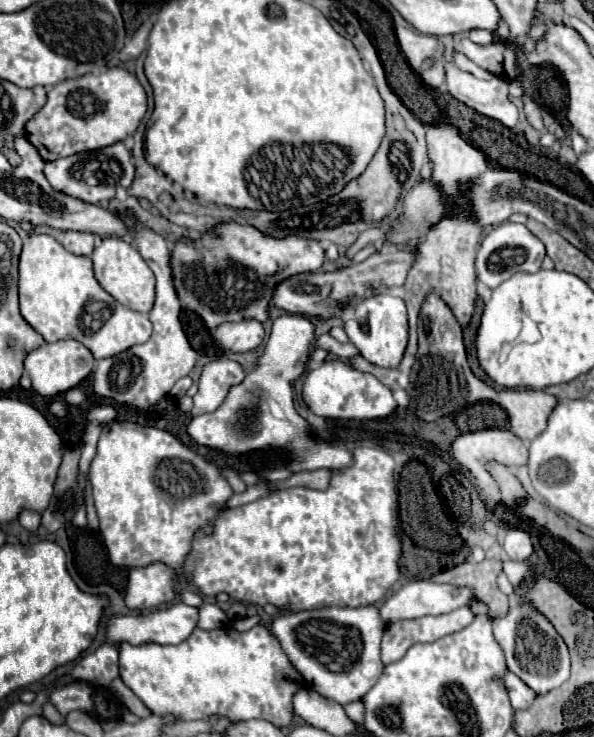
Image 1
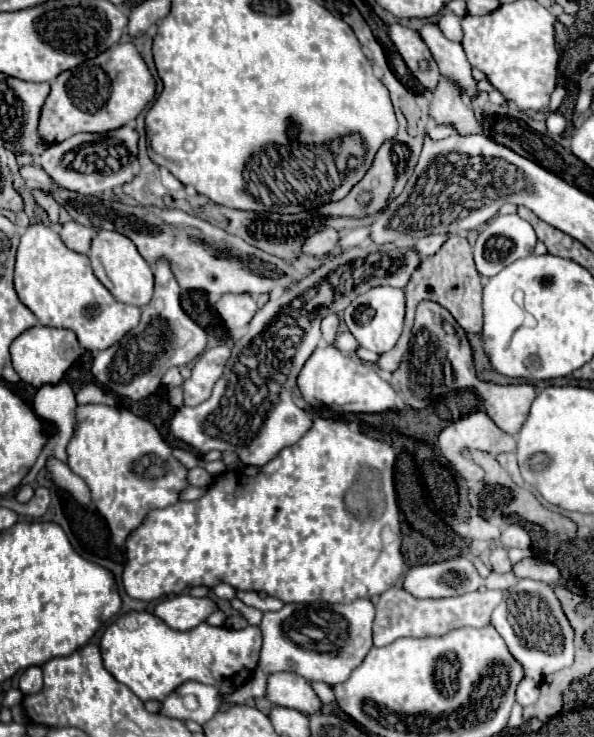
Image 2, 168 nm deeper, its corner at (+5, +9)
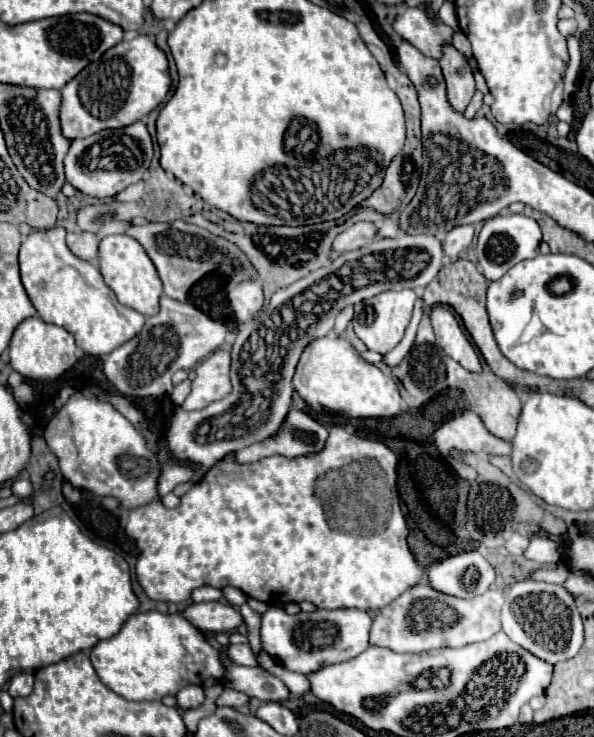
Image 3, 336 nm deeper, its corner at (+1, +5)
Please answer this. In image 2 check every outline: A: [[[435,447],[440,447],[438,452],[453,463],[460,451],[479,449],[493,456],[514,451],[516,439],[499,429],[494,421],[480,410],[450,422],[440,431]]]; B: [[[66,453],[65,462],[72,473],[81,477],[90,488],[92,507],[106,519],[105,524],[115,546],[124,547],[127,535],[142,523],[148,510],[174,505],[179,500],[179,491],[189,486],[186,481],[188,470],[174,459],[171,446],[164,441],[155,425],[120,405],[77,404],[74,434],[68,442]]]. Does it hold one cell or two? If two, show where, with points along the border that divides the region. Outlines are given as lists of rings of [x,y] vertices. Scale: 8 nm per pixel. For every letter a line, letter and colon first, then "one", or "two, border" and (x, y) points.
A: one
B: one

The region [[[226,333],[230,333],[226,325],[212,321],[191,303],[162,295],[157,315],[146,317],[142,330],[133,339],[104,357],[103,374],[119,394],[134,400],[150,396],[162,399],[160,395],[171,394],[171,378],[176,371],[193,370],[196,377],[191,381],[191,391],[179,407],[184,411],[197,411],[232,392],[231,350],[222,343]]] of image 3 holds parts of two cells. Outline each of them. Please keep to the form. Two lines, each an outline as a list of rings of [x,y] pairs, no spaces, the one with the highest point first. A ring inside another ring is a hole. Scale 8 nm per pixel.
[[[162,295],[159,299],[159,312],[157,315],[146,317],[144,326],[137,335],[120,345],[107,354],[103,359],[103,374],[106,375],[106,379],[112,383],[116,388],[117,393],[129,396],[129,398],[136,400],[137,398],[146,399],[147,397],[153,397],[156,399],[162,399],[160,395],[169,396],[173,390],[171,384],[171,378],[178,370],[186,370],[187,372],[194,371],[195,366],[206,357],[209,357],[211,353],[224,347],[224,337],[226,333],[229,334],[229,328],[226,325],[212,321],[210,316],[205,315],[202,311],[198,310],[189,302],[181,302],[176,299],[172,299],[169,295]]]
[[[224,346],[210,354],[209,357],[204,358],[195,366],[195,379],[191,381],[191,391],[188,397],[179,406],[184,411],[197,411],[205,408],[213,401],[219,401],[232,392],[232,385],[230,379],[231,371],[231,350]]]

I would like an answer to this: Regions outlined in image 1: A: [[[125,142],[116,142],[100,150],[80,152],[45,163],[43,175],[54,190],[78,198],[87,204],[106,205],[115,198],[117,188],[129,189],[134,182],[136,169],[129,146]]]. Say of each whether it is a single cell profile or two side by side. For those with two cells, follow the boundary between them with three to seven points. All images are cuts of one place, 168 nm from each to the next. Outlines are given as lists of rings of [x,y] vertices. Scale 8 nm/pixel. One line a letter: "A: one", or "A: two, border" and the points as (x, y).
A: one

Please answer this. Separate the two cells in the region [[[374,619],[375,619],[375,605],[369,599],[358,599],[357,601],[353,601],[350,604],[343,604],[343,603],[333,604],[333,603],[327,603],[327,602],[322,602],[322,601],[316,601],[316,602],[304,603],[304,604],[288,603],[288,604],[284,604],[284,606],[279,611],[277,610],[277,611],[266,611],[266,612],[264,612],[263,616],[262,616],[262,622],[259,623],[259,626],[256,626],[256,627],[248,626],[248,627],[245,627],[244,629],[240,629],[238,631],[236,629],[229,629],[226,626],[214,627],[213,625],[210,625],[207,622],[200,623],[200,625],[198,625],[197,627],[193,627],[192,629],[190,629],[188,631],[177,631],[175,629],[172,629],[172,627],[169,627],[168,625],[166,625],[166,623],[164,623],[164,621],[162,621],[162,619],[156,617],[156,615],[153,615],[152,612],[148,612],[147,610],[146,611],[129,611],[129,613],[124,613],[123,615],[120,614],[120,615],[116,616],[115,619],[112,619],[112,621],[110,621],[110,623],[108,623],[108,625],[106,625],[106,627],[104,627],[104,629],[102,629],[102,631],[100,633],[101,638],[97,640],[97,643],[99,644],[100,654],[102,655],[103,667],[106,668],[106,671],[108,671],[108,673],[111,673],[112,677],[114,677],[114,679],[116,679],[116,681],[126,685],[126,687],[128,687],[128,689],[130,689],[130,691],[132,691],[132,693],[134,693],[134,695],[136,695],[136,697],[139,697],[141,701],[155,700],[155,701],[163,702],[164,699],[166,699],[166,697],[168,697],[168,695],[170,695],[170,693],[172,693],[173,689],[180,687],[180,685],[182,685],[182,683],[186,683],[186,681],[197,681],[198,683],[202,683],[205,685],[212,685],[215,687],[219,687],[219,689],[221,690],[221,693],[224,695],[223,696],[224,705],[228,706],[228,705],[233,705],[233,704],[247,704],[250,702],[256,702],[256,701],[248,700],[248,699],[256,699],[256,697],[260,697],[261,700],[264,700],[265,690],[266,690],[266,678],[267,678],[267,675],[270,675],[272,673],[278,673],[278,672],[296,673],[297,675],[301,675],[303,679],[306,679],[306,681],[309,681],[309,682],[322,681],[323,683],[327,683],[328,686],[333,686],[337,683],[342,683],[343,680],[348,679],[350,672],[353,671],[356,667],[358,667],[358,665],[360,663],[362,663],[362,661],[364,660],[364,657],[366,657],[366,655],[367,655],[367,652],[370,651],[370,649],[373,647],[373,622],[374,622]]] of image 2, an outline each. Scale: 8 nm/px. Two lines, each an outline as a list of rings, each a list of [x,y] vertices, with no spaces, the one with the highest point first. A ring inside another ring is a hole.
[[[358,599],[357,601],[353,601],[350,604],[343,604],[343,603],[327,603],[322,601],[316,601],[312,603],[304,603],[304,604],[298,604],[298,603],[288,603],[284,604],[284,606],[278,611],[266,611],[263,613],[262,616],[262,622],[259,623],[259,629],[262,633],[262,647],[260,650],[260,656],[258,660],[258,665],[256,667],[256,670],[254,670],[254,674],[251,675],[251,680],[246,680],[239,689],[232,692],[229,695],[223,696],[223,702],[224,705],[233,705],[233,704],[247,704],[250,702],[256,702],[251,701],[248,699],[256,699],[256,697],[260,697],[261,700],[264,700],[265,698],[265,690],[266,690],[266,678],[267,675],[270,675],[272,673],[278,673],[278,672],[289,672],[289,673],[296,673],[297,675],[301,675],[303,679],[306,679],[306,681],[314,682],[314,681],[322,681],[323,683],[327,683],[328,686],[333,686],[337,683],[342,683],[343,680],[348,679],[348,676],[350,675],[350,672],[353,671],[362,661],[364,660],[364,657],[366,657],[367,652],[370,651],[370,649],[373,647],[373,622],[375,619],[375,605],[372,601],[369,599]]]
[[[129,611],[116,616],[104,629],[97,640],[102,655],[103,667],[116,681],[126,685],[141,701],[163,702],[173,689],[186,681],[197,681],[205,685],[219,687],[223,695],[229,695],[251,680],[258,665],[263,639],[259,626],[244,629],[229,629],[226,626],[214,627],[207,622],[200,623],[188,631],[177,631],[169,627],[162,619],[146,611]]]

